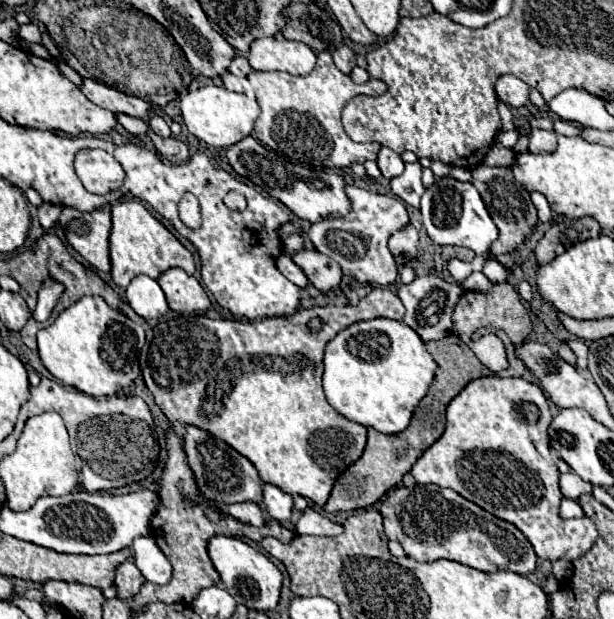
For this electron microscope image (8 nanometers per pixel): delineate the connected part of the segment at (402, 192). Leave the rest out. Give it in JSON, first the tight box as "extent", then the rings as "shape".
{"extent":[390,162,424,208],"shape":[[[420,162],[406,164],[404,174],[390,180],[390,188],[404,202],[408,202],[410,206],[416,206],[418,208],[420,206],[420,198],[424,194],[424,186],[422,186],[422,166],[420,166]]]}

